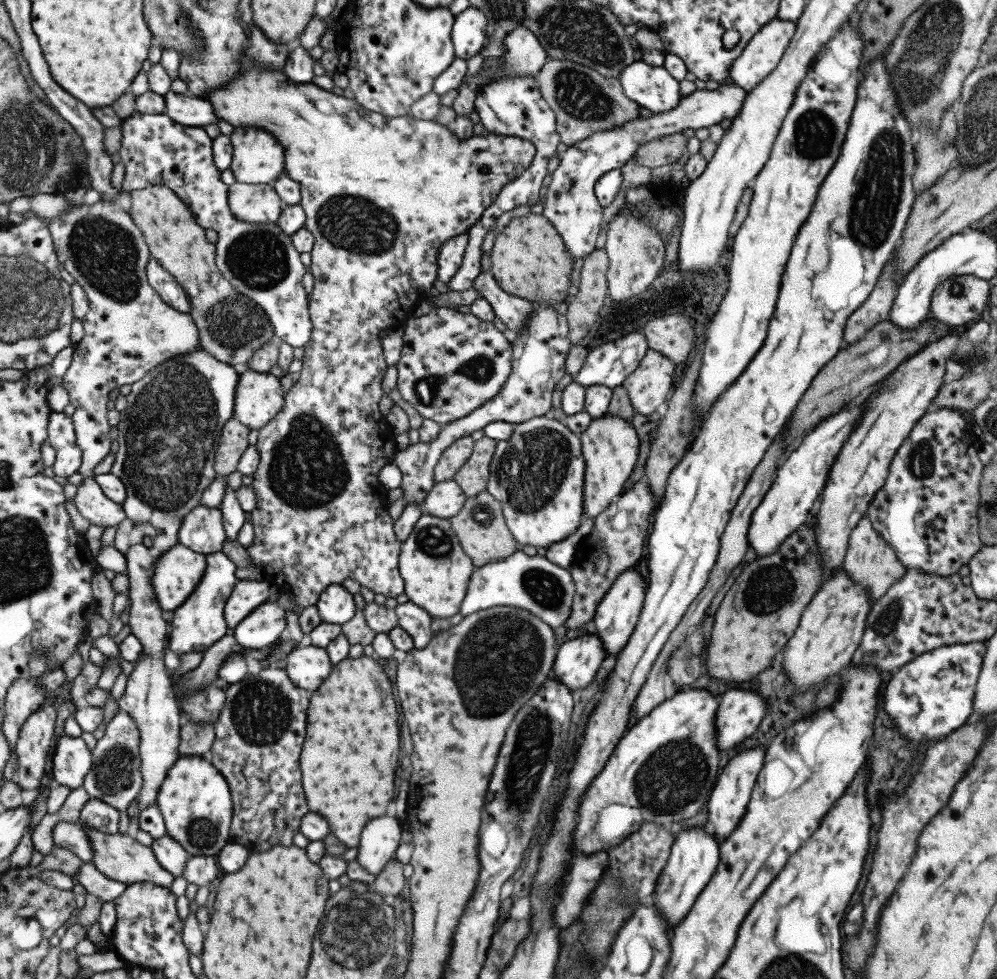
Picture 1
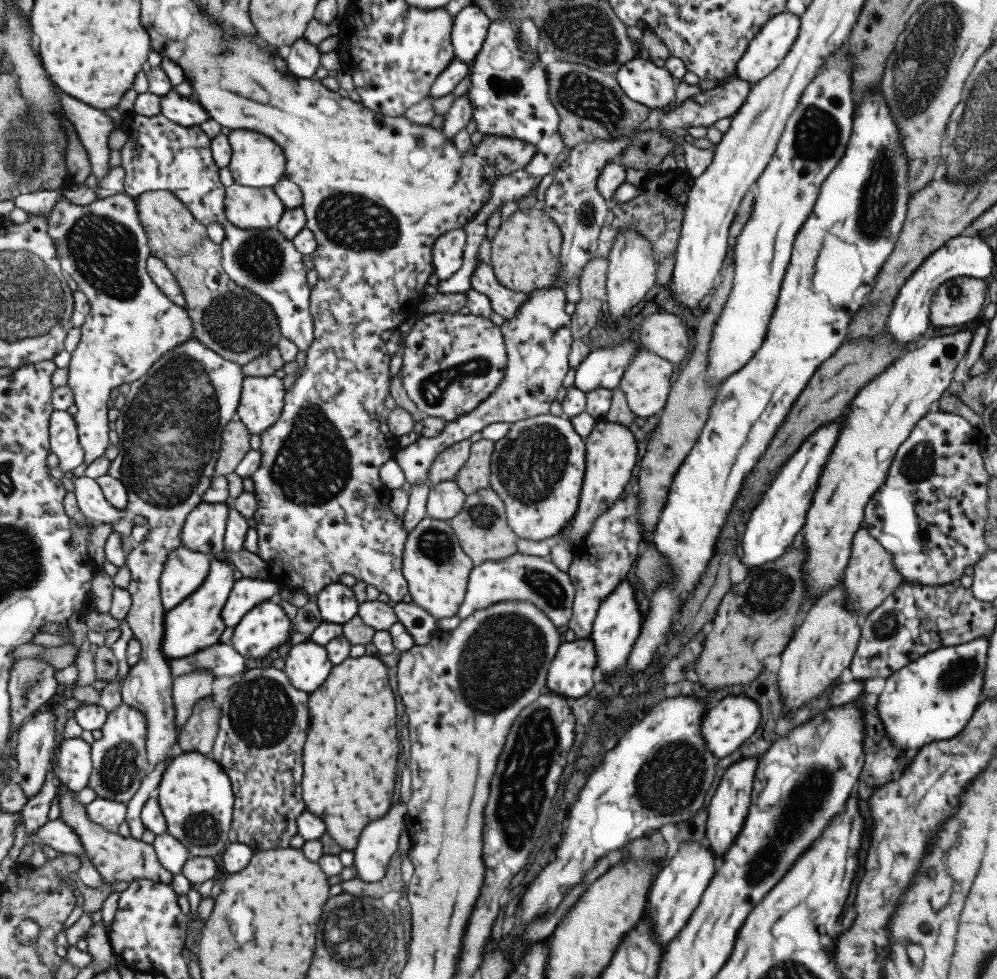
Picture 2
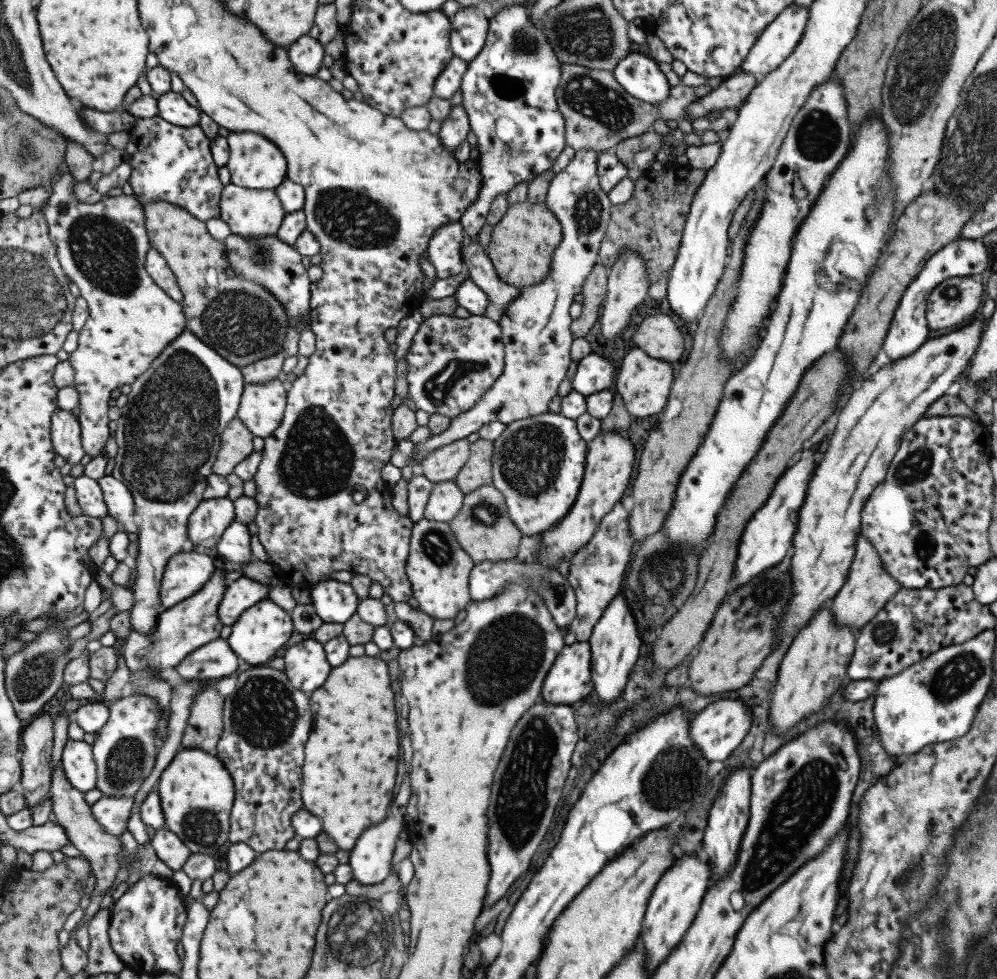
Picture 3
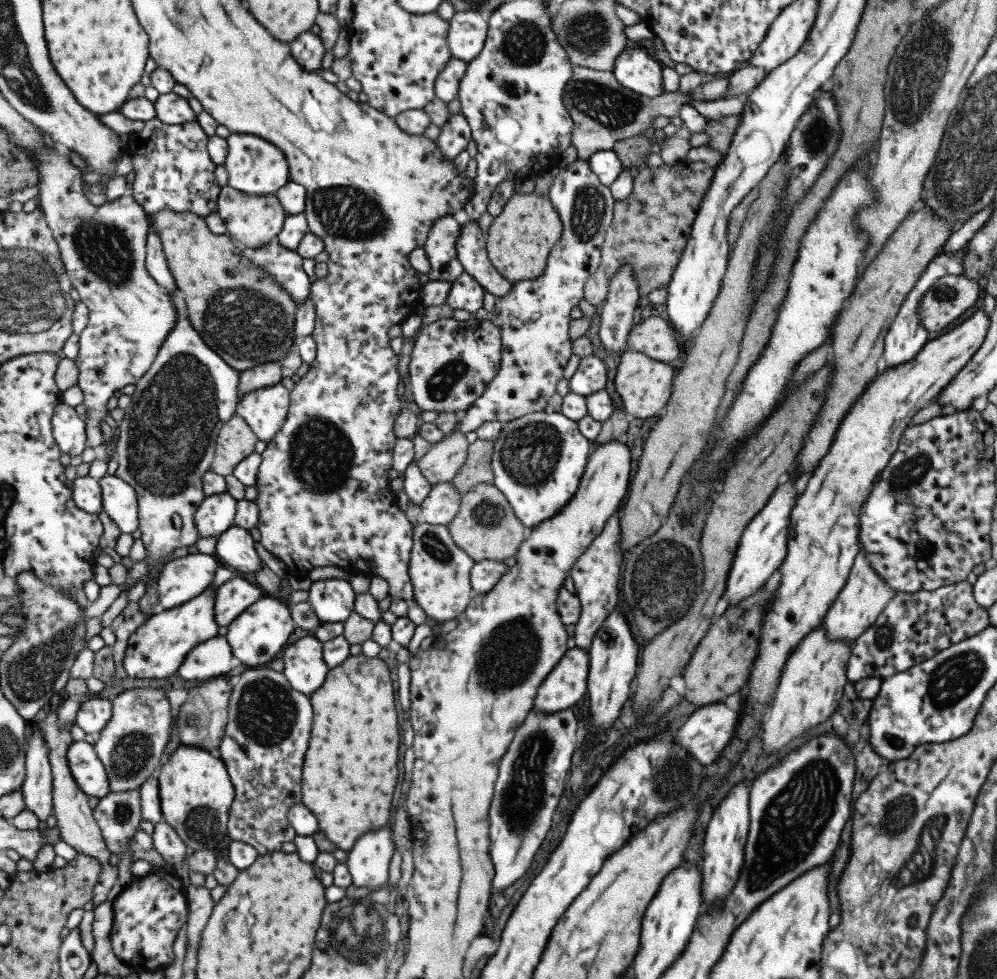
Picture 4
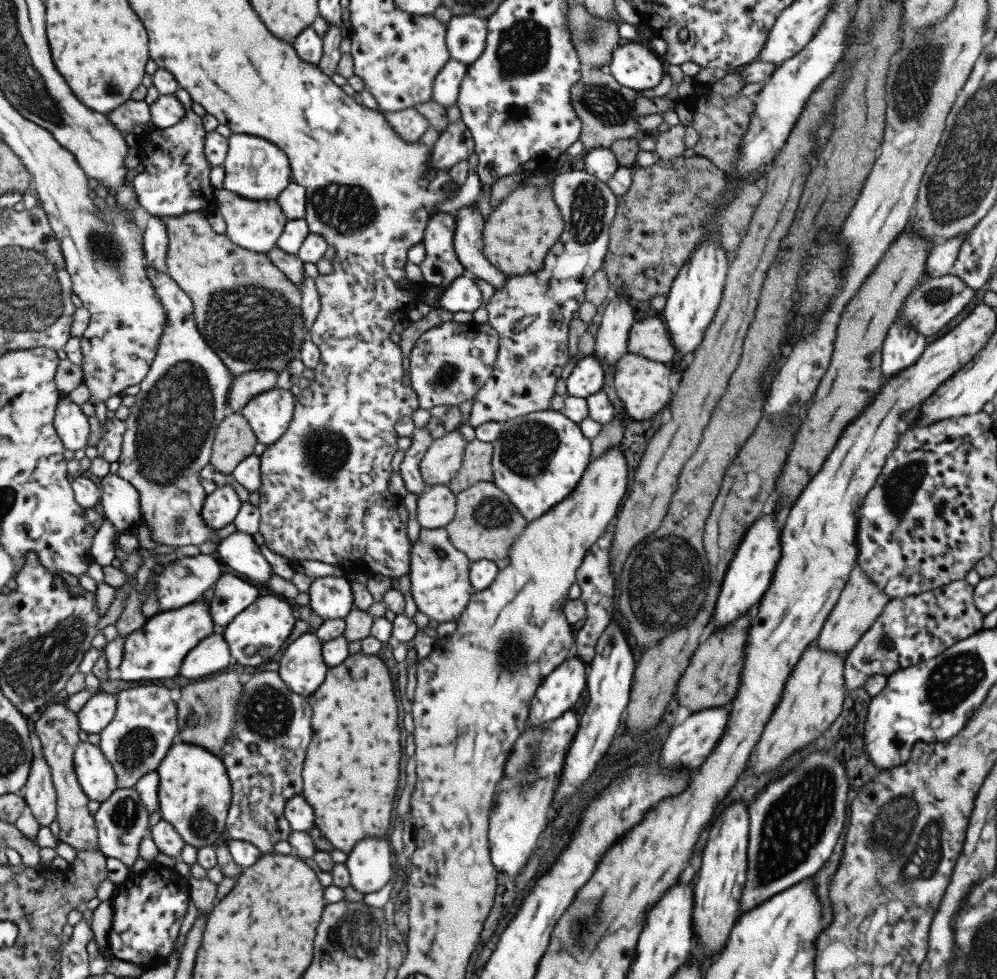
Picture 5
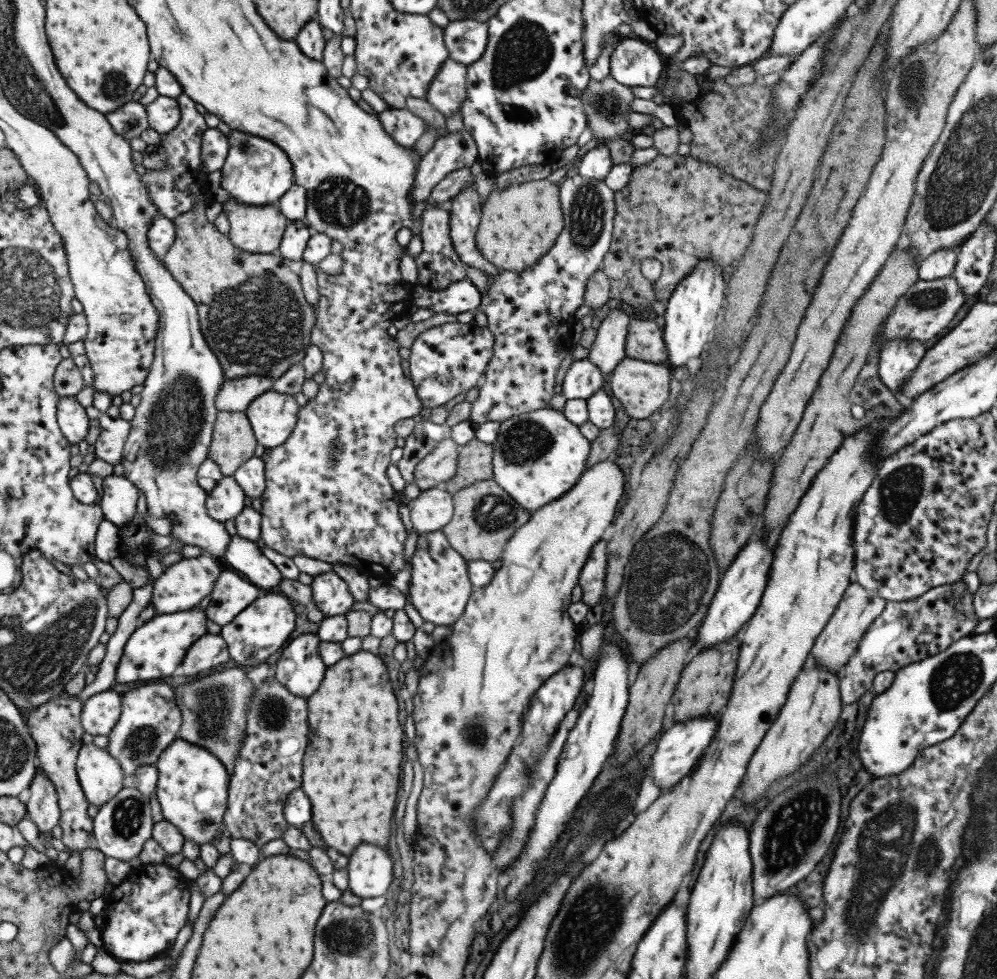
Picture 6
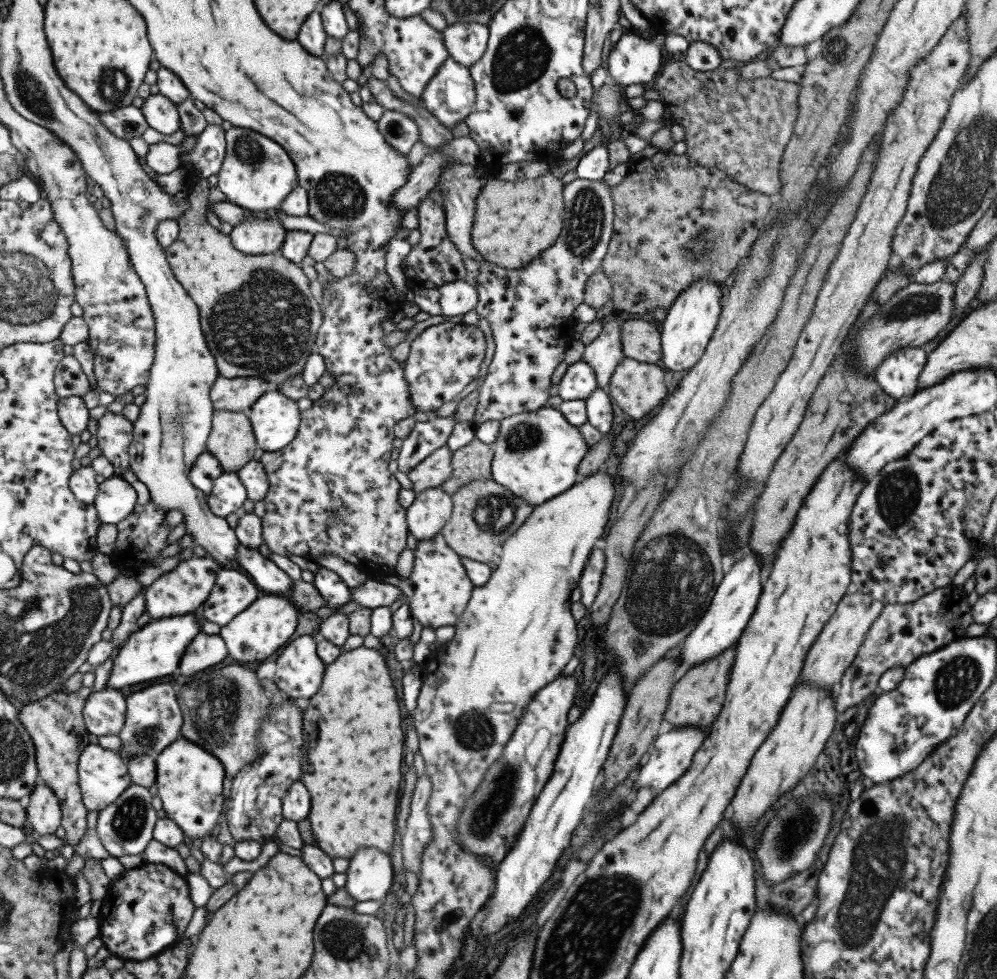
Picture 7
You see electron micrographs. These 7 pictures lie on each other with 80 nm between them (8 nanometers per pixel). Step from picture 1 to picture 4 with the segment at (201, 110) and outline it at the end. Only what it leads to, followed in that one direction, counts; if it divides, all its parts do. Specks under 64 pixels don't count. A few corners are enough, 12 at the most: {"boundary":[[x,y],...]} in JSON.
{"boundary":[[163,94],[156,118],[173,126],[198,120],[188,98]]}

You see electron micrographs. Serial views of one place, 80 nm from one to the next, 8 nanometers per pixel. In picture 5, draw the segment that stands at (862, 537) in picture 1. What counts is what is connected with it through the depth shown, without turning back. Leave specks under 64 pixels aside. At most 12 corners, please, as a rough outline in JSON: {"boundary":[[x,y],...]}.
{"boundary":[[854,564],[815,646],[845,658],[890,598]]}

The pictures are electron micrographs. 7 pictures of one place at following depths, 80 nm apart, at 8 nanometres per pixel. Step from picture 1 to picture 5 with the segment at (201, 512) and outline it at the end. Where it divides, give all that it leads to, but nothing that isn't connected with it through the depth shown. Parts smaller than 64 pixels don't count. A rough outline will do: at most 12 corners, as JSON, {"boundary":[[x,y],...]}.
{"boundary":[[228,484],[207,495],[203,519],[211,529],[234,523],[241,498]]}

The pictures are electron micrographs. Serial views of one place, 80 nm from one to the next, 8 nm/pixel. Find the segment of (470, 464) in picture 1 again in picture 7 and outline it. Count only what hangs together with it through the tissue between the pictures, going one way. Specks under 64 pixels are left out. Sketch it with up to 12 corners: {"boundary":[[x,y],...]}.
{"boundary":[[475,438],[454,450],[452,495],[468,482],[491,479],[492,445]]}

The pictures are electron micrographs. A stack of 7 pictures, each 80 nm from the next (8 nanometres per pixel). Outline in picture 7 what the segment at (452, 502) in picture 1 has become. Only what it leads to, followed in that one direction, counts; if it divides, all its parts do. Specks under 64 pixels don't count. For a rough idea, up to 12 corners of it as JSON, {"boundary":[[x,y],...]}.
{"boundary":[[439,487],[414,493],[407,528],[417,542],[440,532],[451,497]]}

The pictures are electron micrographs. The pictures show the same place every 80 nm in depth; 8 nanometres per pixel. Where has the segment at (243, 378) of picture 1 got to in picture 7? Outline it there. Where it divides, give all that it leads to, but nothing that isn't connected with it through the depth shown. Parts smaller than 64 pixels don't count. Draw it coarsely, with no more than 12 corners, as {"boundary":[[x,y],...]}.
{"boundary":[[267,392],[248,410],[258,446],[289,447],[302,423],[295,399]]}

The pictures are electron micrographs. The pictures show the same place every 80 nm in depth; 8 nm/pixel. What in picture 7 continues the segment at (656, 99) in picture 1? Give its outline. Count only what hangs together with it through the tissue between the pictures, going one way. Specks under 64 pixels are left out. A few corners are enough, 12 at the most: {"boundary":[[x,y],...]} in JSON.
{"boundary":[[623,32],[607,57],[623,87],[651,83],[666,56],[663,38]]}

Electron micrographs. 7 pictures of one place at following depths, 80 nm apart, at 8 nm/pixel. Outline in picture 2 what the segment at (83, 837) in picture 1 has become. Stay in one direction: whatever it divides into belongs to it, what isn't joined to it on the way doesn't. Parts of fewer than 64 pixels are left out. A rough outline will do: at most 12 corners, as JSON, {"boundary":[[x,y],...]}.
{"boundary":[[61,818],[29,836],[58,853],[85,853],[79,833]]}

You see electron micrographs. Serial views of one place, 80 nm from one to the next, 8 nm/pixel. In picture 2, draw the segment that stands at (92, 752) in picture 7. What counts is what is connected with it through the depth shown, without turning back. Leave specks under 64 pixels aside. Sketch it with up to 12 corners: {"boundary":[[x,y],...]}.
{"boundary":[[80,737],[60,744],[55,774],[77,792],[90,787],[92,744]]}

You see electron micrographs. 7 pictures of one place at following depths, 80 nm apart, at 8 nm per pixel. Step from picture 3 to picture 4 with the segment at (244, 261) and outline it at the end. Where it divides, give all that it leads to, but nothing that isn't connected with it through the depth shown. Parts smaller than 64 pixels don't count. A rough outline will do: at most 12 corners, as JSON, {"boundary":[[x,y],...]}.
{"boundary":[[278,239],[266,247],[240,245],[270,272],[297,305],[312,293],[303,257]]}

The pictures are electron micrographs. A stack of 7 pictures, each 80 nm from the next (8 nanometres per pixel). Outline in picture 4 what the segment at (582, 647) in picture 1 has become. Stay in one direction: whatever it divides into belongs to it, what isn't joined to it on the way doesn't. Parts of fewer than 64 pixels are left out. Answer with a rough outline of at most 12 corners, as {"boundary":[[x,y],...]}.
{"boundary":[[571,648],[537,687],[552,713],[587,692],[588,652]]}

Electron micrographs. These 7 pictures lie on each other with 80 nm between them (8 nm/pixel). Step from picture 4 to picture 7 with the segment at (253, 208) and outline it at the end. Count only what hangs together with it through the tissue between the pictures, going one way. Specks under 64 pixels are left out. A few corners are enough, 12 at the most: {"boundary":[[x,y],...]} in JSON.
{"boundary":[[277,211],[253,212],[229,233],[248,255],[280,253],[287,228]]}

